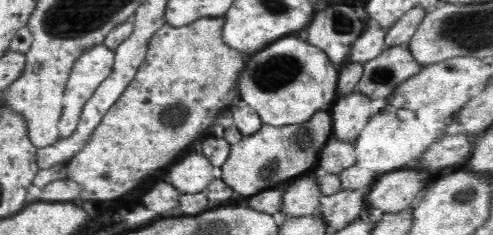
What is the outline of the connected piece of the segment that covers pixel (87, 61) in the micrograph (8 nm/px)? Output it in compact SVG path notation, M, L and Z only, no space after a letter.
M94 44L83 50L71 69L63 93L63 112L57 123L61 138L76 131L84 103L113 72L114 60L115 53L106 44Z

